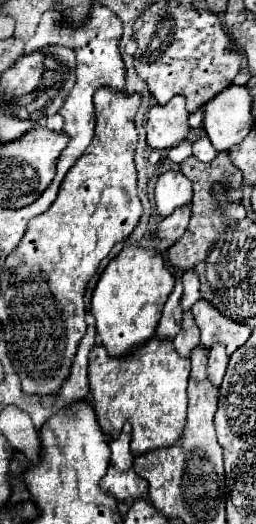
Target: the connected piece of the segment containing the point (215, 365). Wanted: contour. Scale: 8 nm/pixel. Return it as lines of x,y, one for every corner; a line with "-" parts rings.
217,345
217,347
213,347
213,351
209,351
207,379
209,379
211,385
215,385
215,387
221,385
223,375
225,375
225,369
227,369
227,361
229,361
229,355
225,353
225,347

